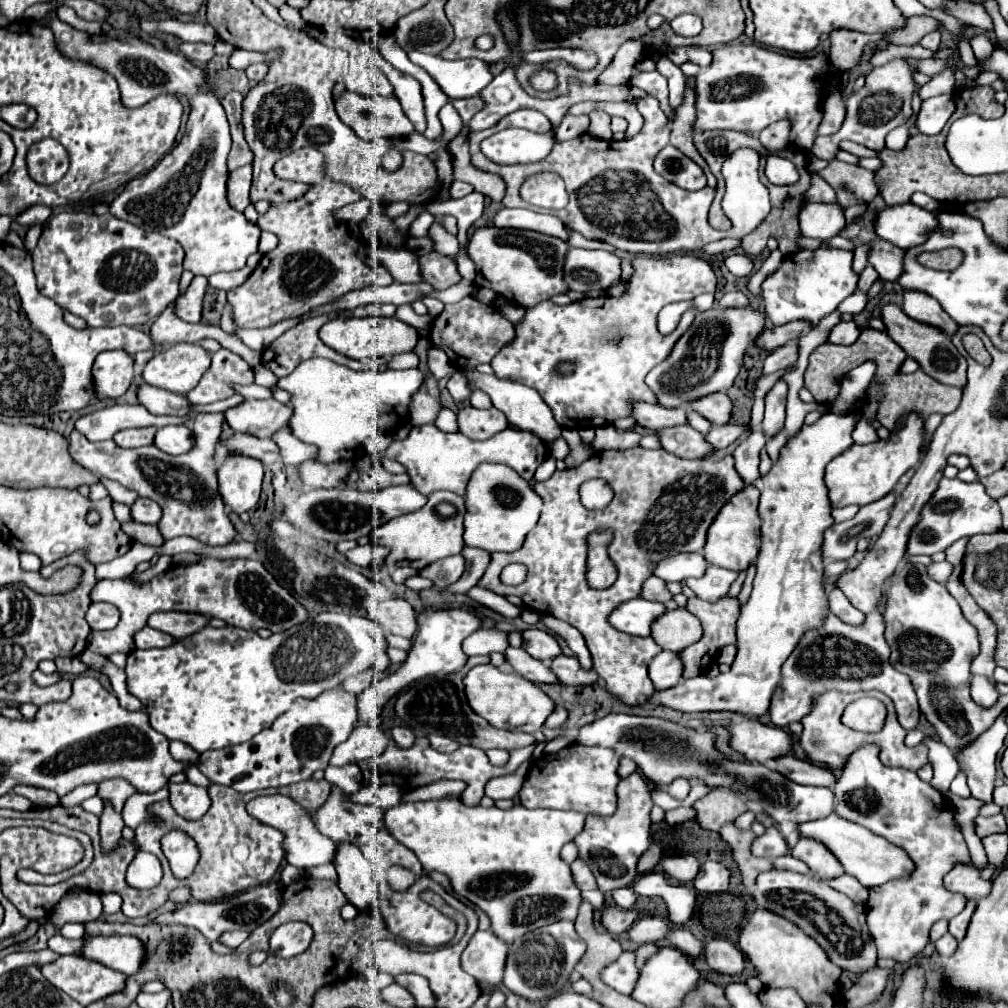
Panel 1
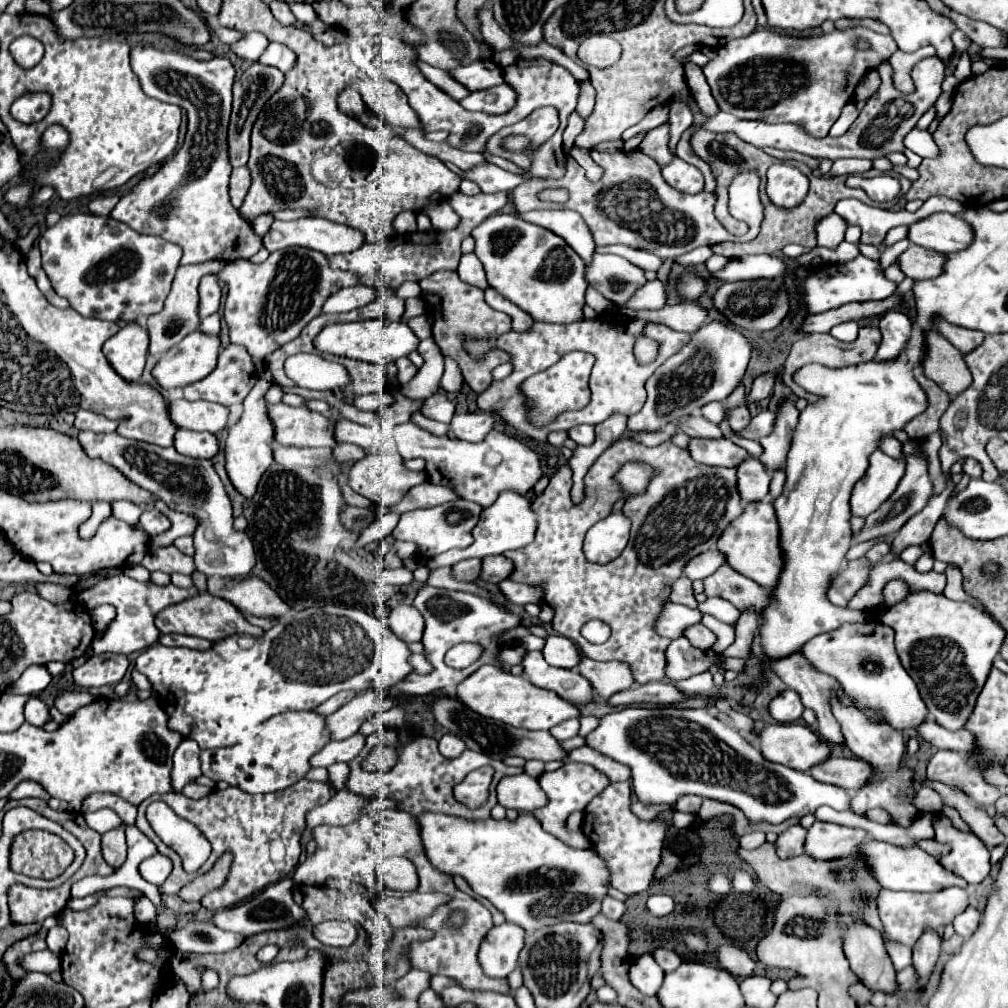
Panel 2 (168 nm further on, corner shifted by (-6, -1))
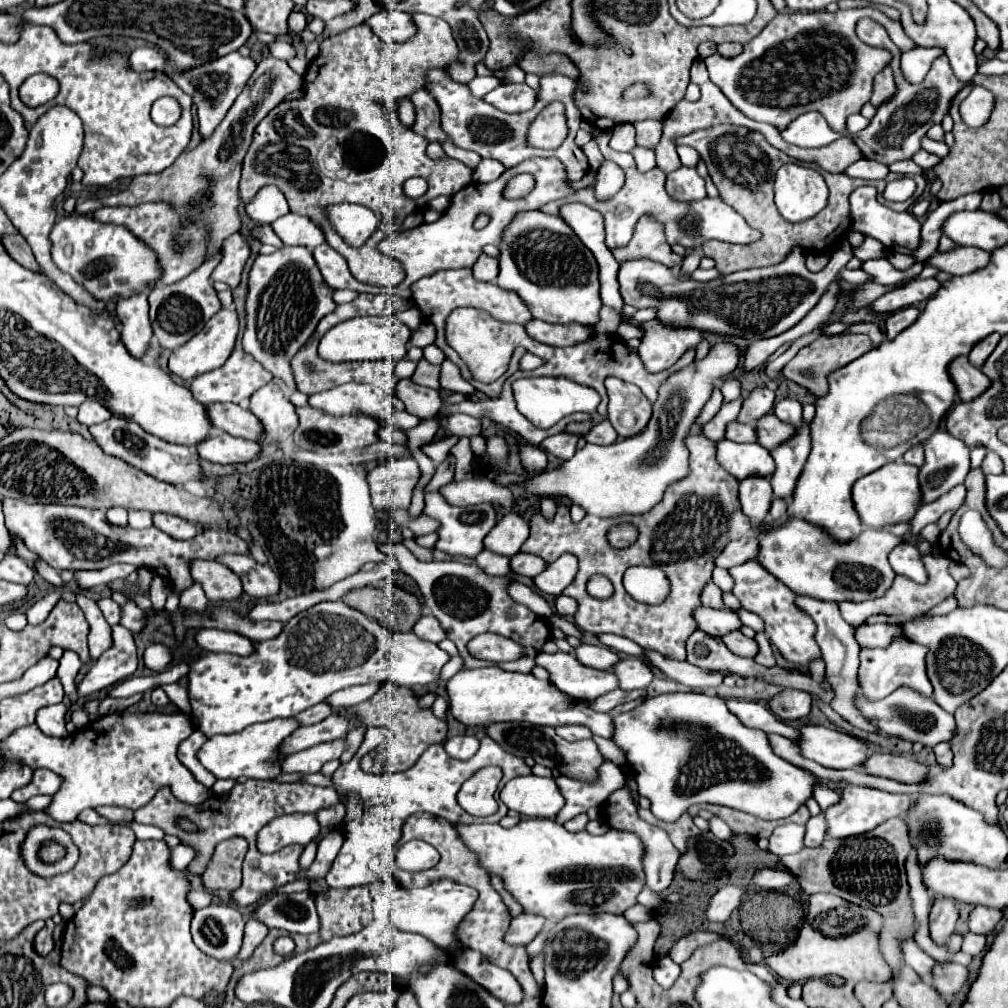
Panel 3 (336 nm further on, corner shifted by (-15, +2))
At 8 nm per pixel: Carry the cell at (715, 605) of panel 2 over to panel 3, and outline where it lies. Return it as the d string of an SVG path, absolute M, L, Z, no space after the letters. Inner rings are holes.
M737 610L737 612L739 612L741 622L743 622L745 626L753 628L755 632L763 632L763 630L765 630L765 628L763 628L763 620L761 620L757 614L753 614L753 612L749 612L749 610Z

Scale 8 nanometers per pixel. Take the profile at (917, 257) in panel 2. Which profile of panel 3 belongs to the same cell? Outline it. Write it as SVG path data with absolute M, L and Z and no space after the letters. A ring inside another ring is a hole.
M955 248L951 252L943 252L943 254L933 254L927 262L931 266L937 266L953 276L963 276L963 274L971 274L977 268L985 268L991 260L991 252L983 252L981 248Z

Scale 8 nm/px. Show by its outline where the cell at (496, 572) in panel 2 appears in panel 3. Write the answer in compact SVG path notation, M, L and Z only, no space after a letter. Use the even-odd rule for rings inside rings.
M515 554L511 558L511 568L515 574L521 574L521 576L537 576L539 572L543 572L549 564L541 558L541 556L535 556L535 554Z

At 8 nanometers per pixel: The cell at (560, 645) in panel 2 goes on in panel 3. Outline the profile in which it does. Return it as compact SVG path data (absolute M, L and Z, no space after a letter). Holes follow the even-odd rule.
M581 644L579 648L575 648L573 652L577 656L577 660L581 660L585 666L591 668L599 668L599 670L611 670L611 666L619 660L619 656L605 648L605 646L589 646L589 644Z

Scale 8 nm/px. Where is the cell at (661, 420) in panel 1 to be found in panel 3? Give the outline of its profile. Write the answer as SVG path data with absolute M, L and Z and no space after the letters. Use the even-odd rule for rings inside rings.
M731 422L731 424L727 426L725 438L733 440L733 442L757 442L757 432L755 432L755 428L749 426L749 424Z

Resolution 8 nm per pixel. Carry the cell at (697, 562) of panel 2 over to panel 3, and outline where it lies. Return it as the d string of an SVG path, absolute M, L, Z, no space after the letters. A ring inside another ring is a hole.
M745 536L745 538L739 538L739 540L727 544L725 550L717 556L715 564L721 568L731 568L731 566L739 566L739 564L745 564L747 560L757 558L757 554L759 554L757 538Z

